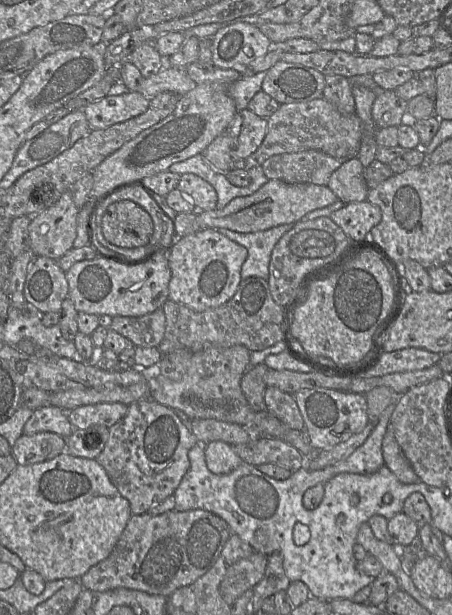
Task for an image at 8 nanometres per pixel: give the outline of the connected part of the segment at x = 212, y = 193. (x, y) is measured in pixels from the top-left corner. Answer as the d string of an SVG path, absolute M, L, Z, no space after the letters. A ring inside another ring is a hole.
M192 173L182 174L176 188L192 201L197 211L216 209L217 193L213 186L201 177Z

